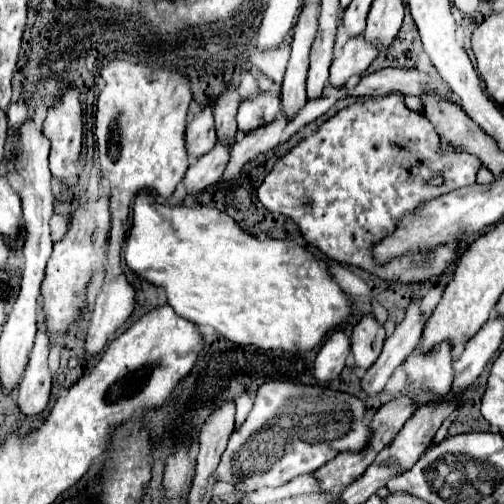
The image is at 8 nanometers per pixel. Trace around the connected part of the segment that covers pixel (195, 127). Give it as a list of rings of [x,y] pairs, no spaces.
[[[204,108],[196,118],[188,120],[186,126],[186,152],[192,158],[200,158],[216,144],[214,116],[210,108]]]

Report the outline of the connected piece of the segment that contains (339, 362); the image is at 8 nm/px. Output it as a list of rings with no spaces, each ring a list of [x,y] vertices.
[[[336,330],[330,334],[330,338],[322,344],[318,350],[318,356],[314,360],[312,376],[320,382],[332,382],[340,376],[342,368],[346,366],[346,358],[350,354],[350,336],[344,330]]]

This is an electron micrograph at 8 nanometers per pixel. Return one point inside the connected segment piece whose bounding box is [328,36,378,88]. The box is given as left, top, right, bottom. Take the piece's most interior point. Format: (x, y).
(356, 56)

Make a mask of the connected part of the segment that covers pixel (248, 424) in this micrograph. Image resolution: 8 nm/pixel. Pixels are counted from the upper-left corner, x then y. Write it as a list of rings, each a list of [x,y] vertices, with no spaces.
[[[280,380],[268,382],[258,388],[254,398],[254,408],[248,414],[246,422],[240,426],[240,430],[232,432],[228,448],[222,454],[222,460],[220,460],[220,466],[216,468],[214,478],[230,484],[236,484],[238,480],[242,480],[244,494],[252,494],[262,486],[278,488],[288,484],[292,478],[300,474],[318,470],[342,450],[360,452],[366,446],[368,438],[370,438],[370,428],[366,420],[366,408],[364,408],[364,402],[360,402],[358,398],[350,394],[334,392],[322,386],[304,386],[304,384],[280,382]]]

